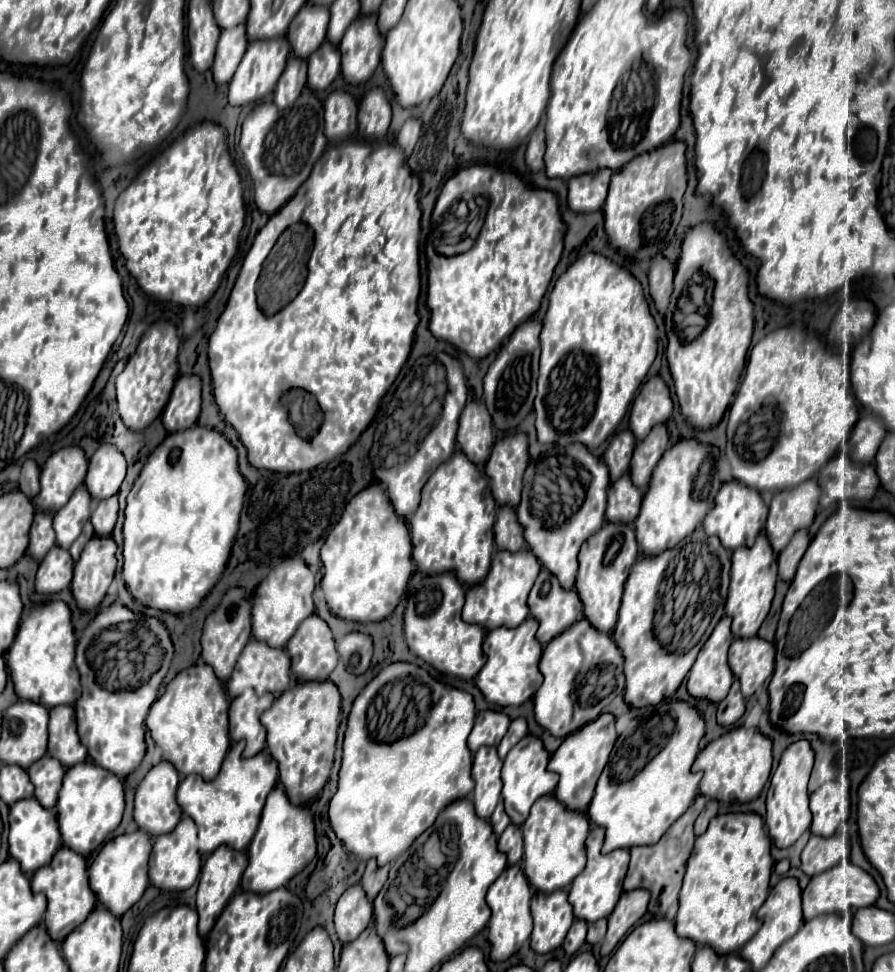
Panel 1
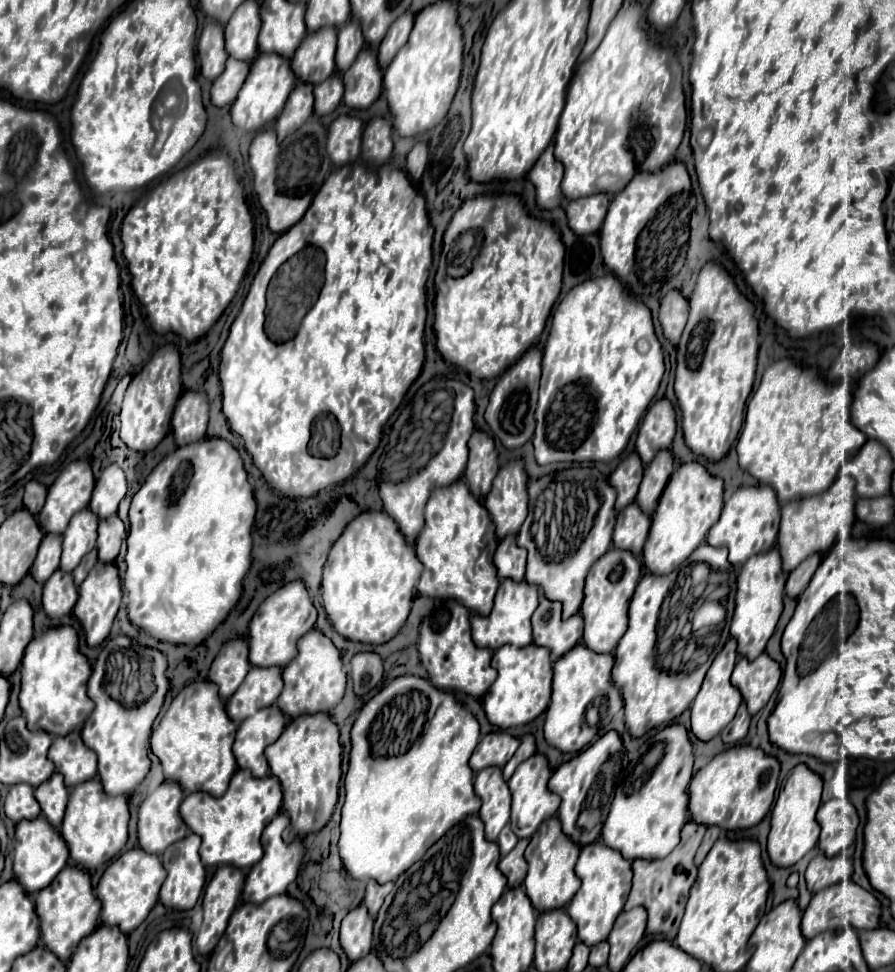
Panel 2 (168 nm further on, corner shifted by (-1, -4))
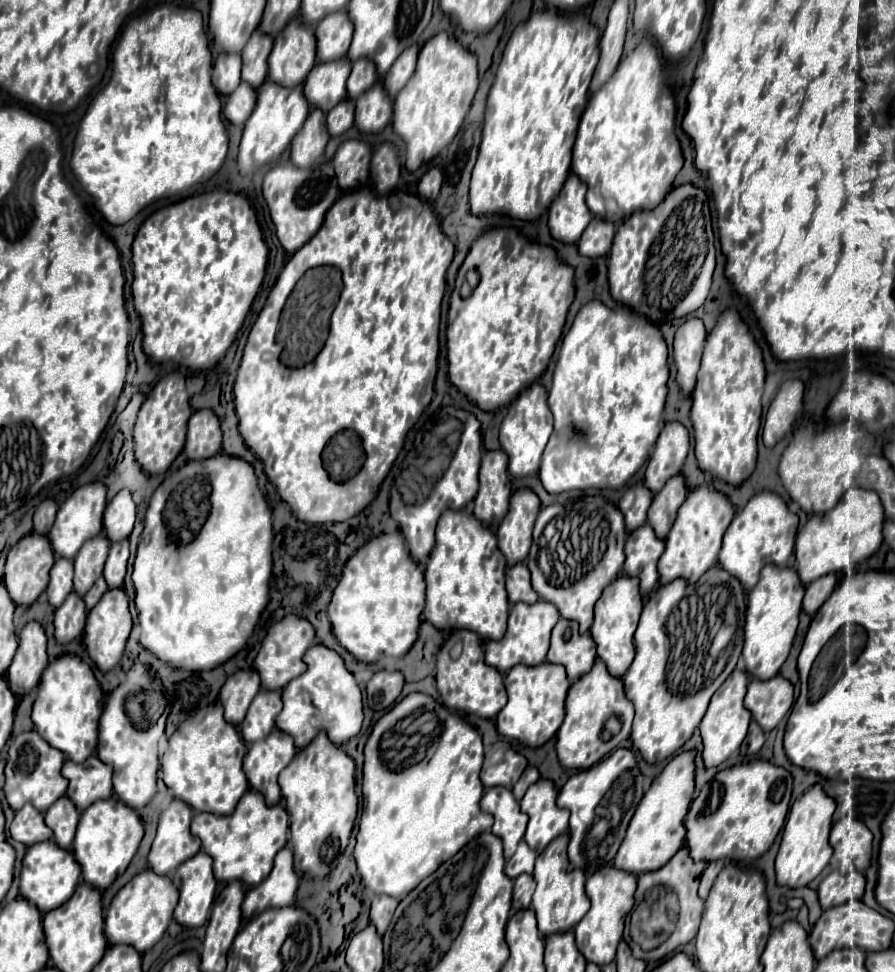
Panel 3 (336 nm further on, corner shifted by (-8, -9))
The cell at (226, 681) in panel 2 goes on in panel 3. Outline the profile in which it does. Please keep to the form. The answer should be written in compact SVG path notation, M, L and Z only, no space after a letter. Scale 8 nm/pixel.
M237 670L235 674L231 674L219 694L219 702L225 708L225 720L239 724L259 690L261 678L255 670Z

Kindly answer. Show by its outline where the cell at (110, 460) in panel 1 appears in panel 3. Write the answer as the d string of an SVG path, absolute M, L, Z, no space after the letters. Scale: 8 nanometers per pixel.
M127 488L119 490L113 500L107 502L105 514L103 514L103 528L111 542L127 538L135 524L135 502L131 498L131 492Z

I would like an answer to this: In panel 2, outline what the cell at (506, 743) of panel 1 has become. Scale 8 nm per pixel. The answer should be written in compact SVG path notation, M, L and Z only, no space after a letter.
M526 735L526 737L522 737L520 739L520 747L518 747L518 751L514 753L514 757L506 763L506 767L502 769L502 775L504 775L504 779L508 781L510 777L512 777L512 773L514 773L514 769L522 763L522 761L526 761L526 757L532 757L536 753L536 747L534 747L534 739L530 737L530 735Z

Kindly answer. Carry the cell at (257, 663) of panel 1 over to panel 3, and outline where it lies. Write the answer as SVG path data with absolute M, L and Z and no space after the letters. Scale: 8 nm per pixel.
M271 690L271 692L259 692L249 710L245 720L239 724L241 736L245 742L255 742L265 738L275 728L275 716L281 710L281 690Z

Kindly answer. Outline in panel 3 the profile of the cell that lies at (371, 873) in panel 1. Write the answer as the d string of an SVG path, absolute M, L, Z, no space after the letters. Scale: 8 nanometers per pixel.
M375 896L373 904L371 904L371 922L375 924L377 932L383 936L383 932L387 930L391 916L395 912L395 908L399 906L397 898L391 896Z

